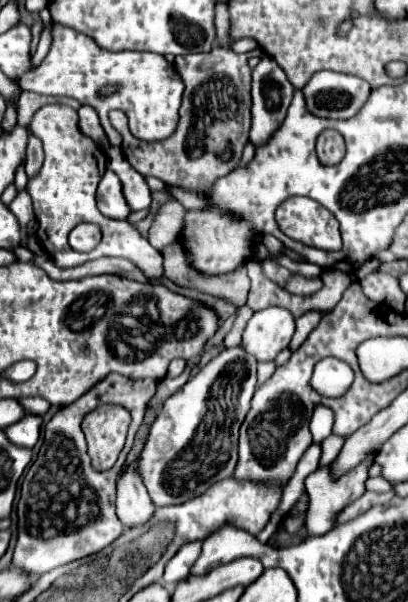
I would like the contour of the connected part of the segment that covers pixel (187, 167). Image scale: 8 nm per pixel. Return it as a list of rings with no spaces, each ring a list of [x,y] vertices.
[[[215,47],[209,53],[195,53],[195,55],[181,55],[175,57],[175,69],[181,75],[183,83],[185,83],[185,91],[183,91],[183,103],[179,109],[179,123],[177,129],[173,131],[171,137],[161,139],[161,141],[141,141],[137,137],[131,135],[129,127],[127,127],[127,117],[123,111],[111,111],[109,119],[111,125],[121,133],[123,143],[123,155],[127,157],[127,161],[133,165],[135,171],[139,171],[141,175],[151,175],[161,179],[163,183],[169,185],[181,185],[185,189],[193,189],[197,193],[205,193],[207,187],[217,179],[227,175],[229,171],[233,171],[239,161],[241,161],[241,153],[245,143],[249,141],[249,123],[251,123],[251,67],[247,65],[249,57],[253,55],[261,55],[261,47],[249,51],[249,53],[235,53],[227,47]]]

